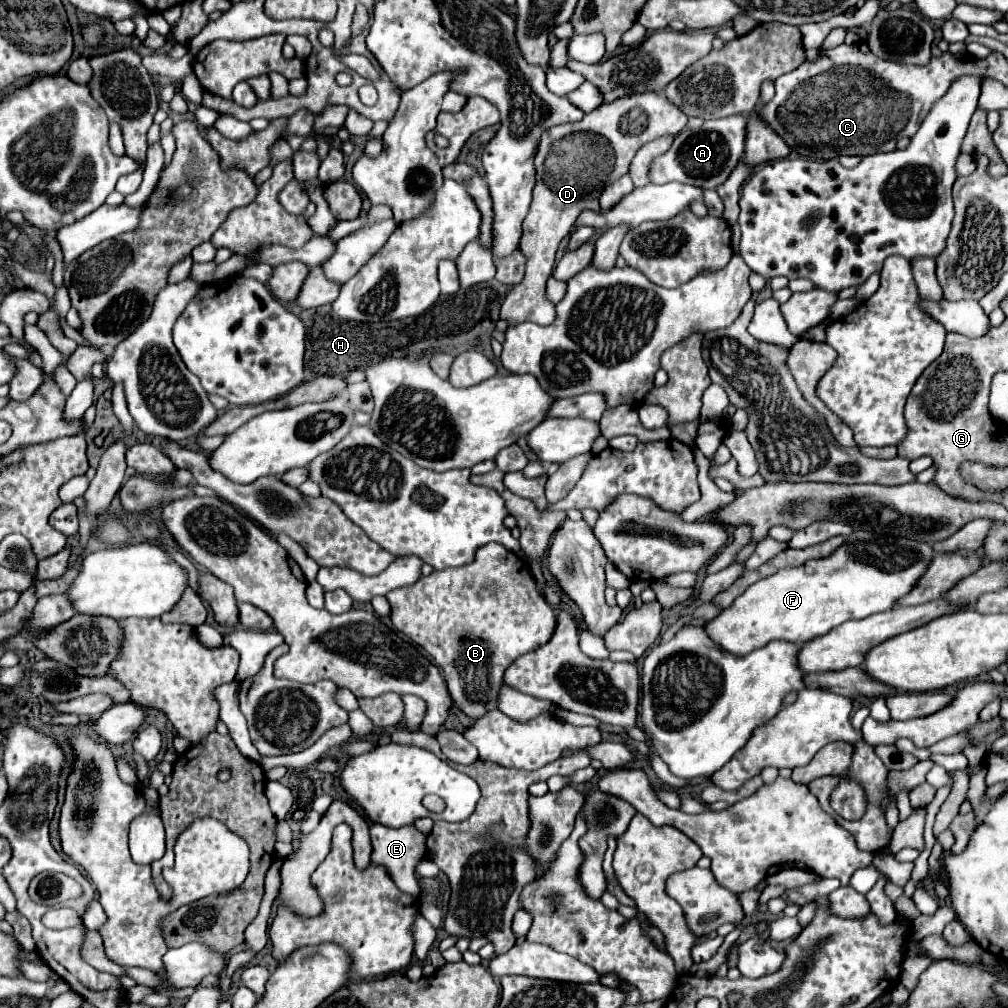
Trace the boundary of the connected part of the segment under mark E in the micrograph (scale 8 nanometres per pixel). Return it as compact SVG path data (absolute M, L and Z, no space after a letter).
M372 824L370 826L370 838L372 838L372 864L382 866L388 876L394 880L394 884L404 892L416 898L420 894L418 880L414 878L414 866L416 862L424 856L424 840L426 836L418 832L414 826L404 826L404 828L388 828L382 824Z

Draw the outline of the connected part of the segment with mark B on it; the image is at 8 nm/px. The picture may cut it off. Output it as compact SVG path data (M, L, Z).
M498 542L482 546L472 564L434 570L410 586L388 592L386 598L397 632L421 646L442 668L454 706L472 722L498 708L506 668L516 658L544 646L556 626L554 610L544 600L526 562Z

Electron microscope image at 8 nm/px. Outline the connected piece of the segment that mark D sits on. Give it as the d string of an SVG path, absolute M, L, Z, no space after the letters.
M632 94L598 106L590 114L584 114L580 122L556 126L544 132L534 160L536 186L532 192L530 212L524 220L520 244L522 252L528 256L526 276L508 292L500 308L500 320L506 320L508 326L522 322L550 324L554 320L554 304L546 300L544 286L552 276L560 240L572 230L582 210L600 210L600 190L604 190L608 182L614 182L630 172L632 158L642 144L662 136L680 134L686 120L688 116L680 108L672 106L664 94Z

